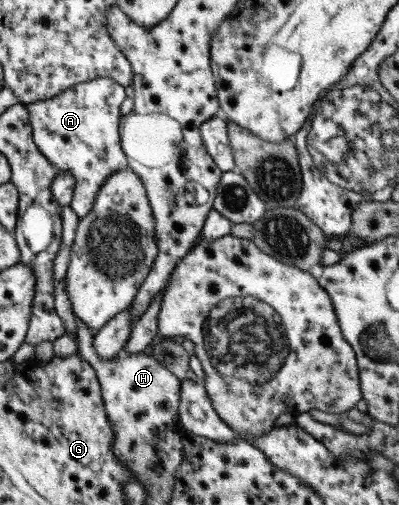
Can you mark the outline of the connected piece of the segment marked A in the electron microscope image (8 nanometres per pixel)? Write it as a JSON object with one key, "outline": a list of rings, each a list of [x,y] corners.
{"outline":[[[98,77],[71,85],[52,99],[24,105],[38,151],[58,173],[67,171],[74,179],[68,206],[78,217],[86,216],[92,209],[96,192],[106,177],[127,167],[118,136],[118,108],[125,97],[124,87],[110,78]]]}

